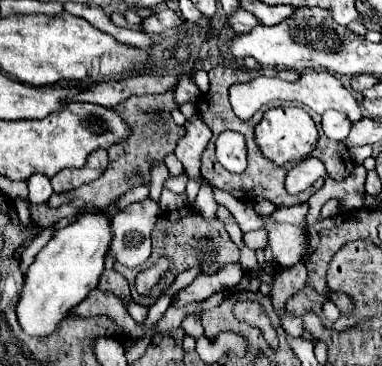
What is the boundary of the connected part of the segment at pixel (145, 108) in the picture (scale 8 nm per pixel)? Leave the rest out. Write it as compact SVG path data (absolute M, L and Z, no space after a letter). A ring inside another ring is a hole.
M173 92L157 94L157 96L131 96L131 98L123 100L121 104L117 104L113 110L129 124L131 134L127 140L113 144L113 148L107 150L109 152L109 166L101 174L101 178L89 182L89 184L83 184L77 190L65 192L65 196L69 196L69 200L71 200L69 204L79 210L107 208L129 188L137 186L139 182L149 182L149 164L155 160L163 160L169 152L173 152L177 140L183 136L183 126L177 126L171 120L171 114L169 114L171 108L175 108ZM127 178L131 178L133 184L129 184Z

